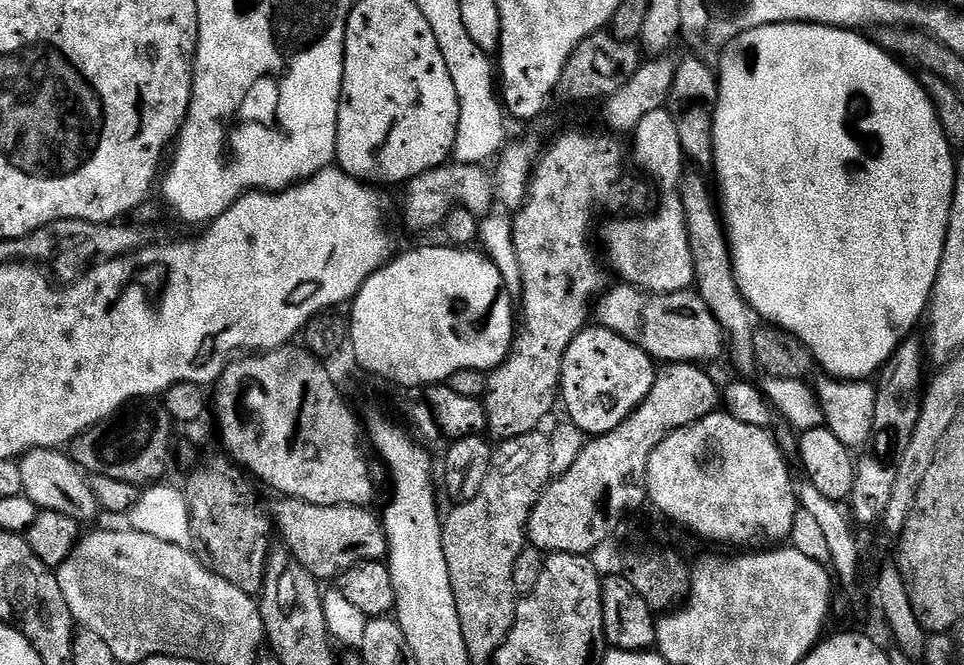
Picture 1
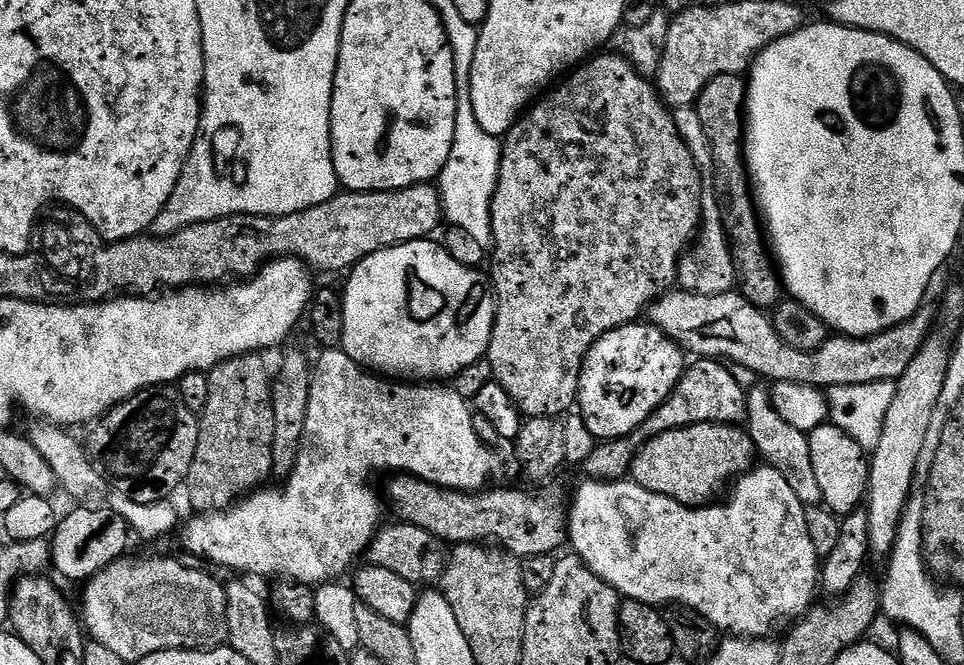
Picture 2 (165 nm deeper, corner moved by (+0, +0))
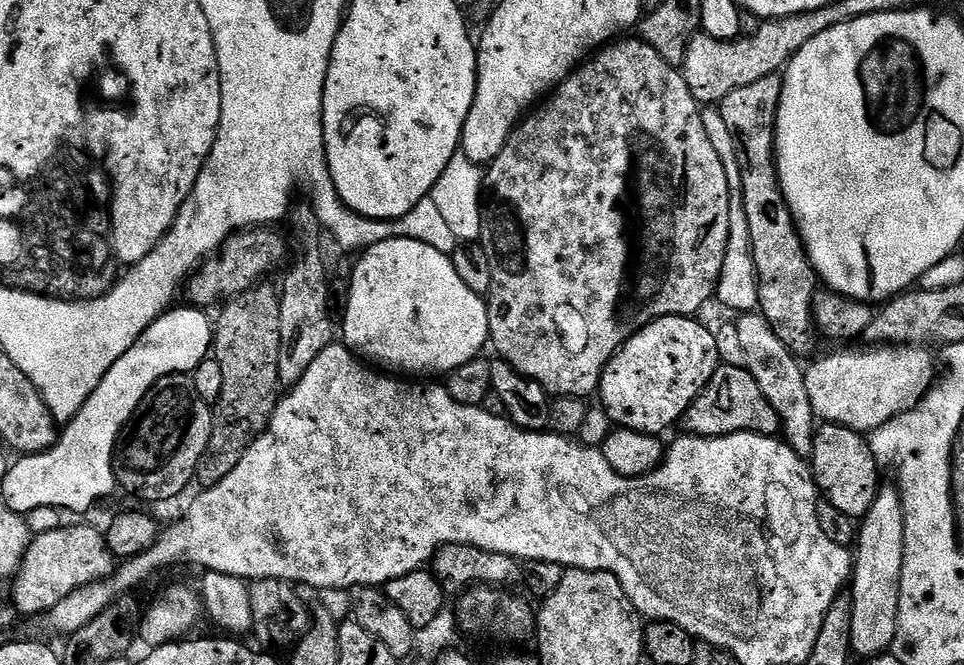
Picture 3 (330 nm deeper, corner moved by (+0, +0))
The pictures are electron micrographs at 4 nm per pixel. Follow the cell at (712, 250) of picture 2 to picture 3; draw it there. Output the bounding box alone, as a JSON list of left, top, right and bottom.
[702,106,759,314]

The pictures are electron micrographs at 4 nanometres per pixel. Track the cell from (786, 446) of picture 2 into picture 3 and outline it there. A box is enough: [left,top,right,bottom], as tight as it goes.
[736,314,818,458]

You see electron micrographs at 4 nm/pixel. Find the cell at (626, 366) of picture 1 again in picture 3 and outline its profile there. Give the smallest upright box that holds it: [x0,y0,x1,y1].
[598,316,720,434]

